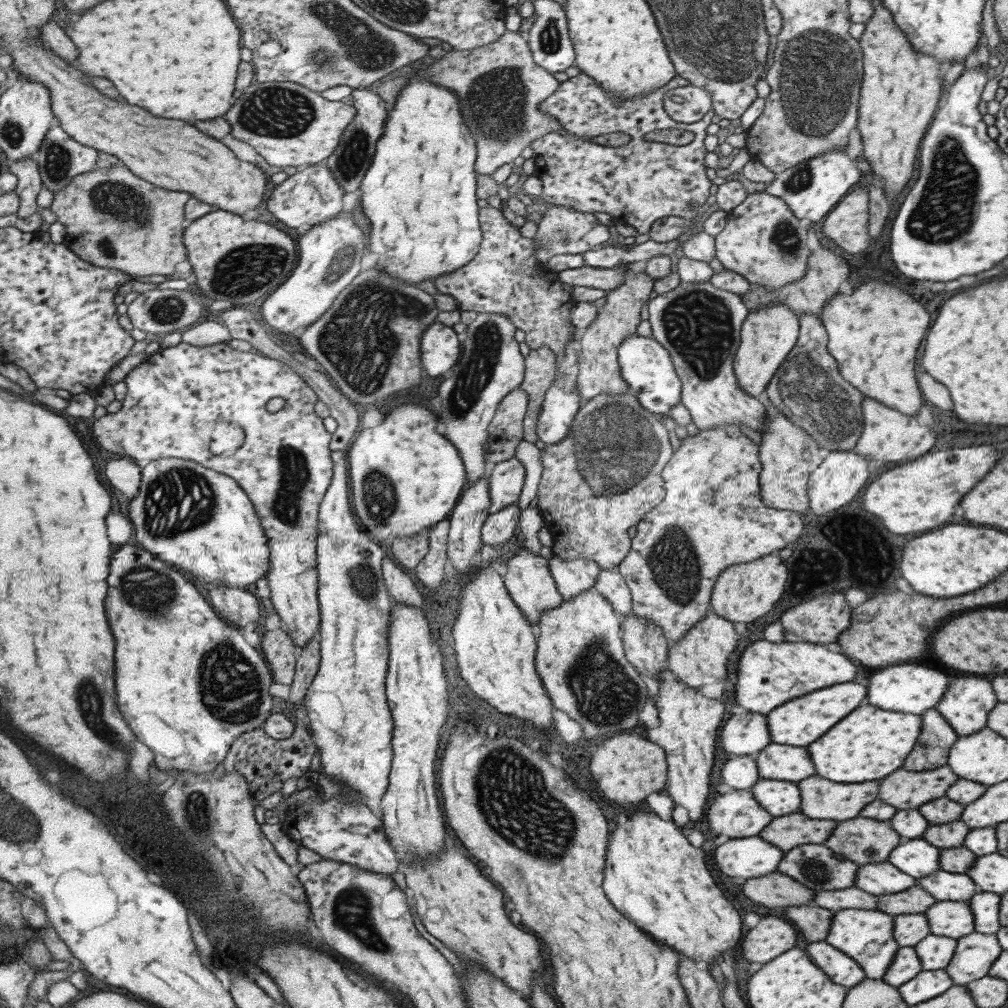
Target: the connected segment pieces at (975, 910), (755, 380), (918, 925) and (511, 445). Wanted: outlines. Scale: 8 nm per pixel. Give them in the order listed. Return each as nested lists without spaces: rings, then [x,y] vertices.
[[[977,890],[967,903],[972,914],[974,931],[983,935],[996,935],[1000,927],[998,924],[999,894]]]
[[[769,303],[765,307],[751,309],[741,323],[738,347],[732,360],[732,369],[741,391],[757,396],[788,352],[795,346],[798,337],[798,318],[795,313],[781,303]]]
[[[924,913],[898,914],[893,917],[892,938],[899,947],[912,947],[929,935]]]
[[[521,386],[517,388],[511,388],[509,394],[505,394],[501,398],[501,402],[497,404],[495,412],[493,412],[492,419],[487,425],[486,432],[486,460],[489,464],[501,463],[514,457],[515,448],[517,444],[522,440],[522,420],[525,416],[527,408],[527,394]]]

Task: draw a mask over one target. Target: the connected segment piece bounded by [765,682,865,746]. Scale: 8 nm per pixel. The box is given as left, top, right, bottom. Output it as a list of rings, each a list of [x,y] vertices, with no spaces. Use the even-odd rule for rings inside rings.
[[[855,682],[835,684],[835,686],[829,686],[829,688],[813,690],[805,696],[797,696],[793,700],[773,708],[773,712],[769,712],[765,716],[769,738],[775,744],[807,746],[815,738],[825,734],[835,722],[839,722],[843,716],[847,716],[853,708],[857,708],[863,698],[865,698],[865,688],[861,684],[855,684]]]

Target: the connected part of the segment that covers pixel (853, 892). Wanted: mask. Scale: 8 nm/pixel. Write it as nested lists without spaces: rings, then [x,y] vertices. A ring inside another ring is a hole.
[[[845,888],[845,890],[835,890],[835,892],[821,892],[817,890],[811,898],[811,904],[819,908],[827,908],[831,913],[841,910],[841,908],[865,908],[865,910],[875,910],[875,896],[861,892],[857,888]]]

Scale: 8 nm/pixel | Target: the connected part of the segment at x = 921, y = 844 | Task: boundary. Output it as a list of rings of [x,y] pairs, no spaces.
[[[907,840],[905,844],[895,846],[887,856],[887,862],[911,878],[921,878],[939,869],[939,848],[925,840]]]

